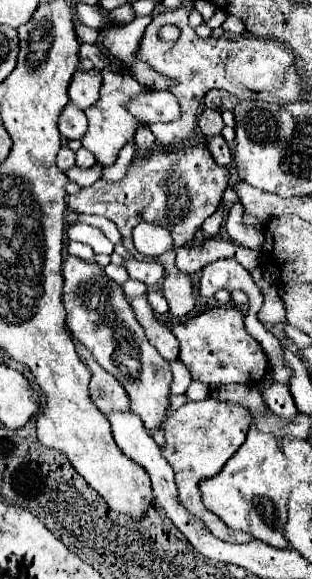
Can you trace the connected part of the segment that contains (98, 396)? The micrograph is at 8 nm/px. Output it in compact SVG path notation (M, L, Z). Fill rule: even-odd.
M82 353L82 359L92 371L90 397L92 397L94 405L104 415L112 413L112 411L128 411L128 395L126 395L124 387L108 371L104 371L90 355Z

